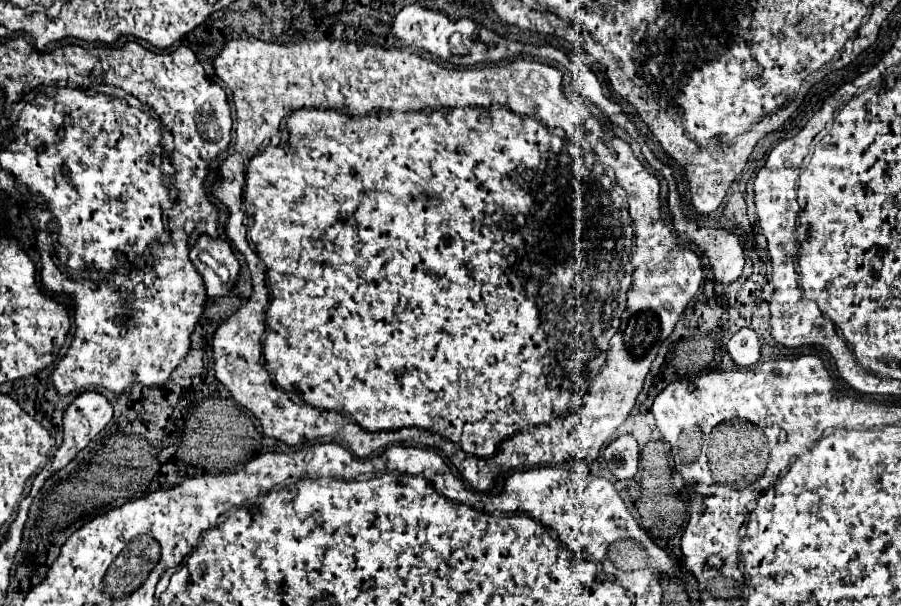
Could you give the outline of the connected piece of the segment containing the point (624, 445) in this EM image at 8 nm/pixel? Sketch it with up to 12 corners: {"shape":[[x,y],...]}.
{"shape":[[631,434],[613,440],[605,462],[613,476],[637,474],[639,450]]}

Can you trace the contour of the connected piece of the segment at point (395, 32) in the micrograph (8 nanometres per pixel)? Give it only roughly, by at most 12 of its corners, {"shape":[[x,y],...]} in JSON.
{"shape":[[405,6],[389,34],[405,46],[451,60],[457,22],[443,12]]}

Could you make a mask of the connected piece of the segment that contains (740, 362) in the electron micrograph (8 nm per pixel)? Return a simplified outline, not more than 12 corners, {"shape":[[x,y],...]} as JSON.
{"shape":[[741,328],[731,336],[727,354],[741,368],[759,360],[757,334]]}

